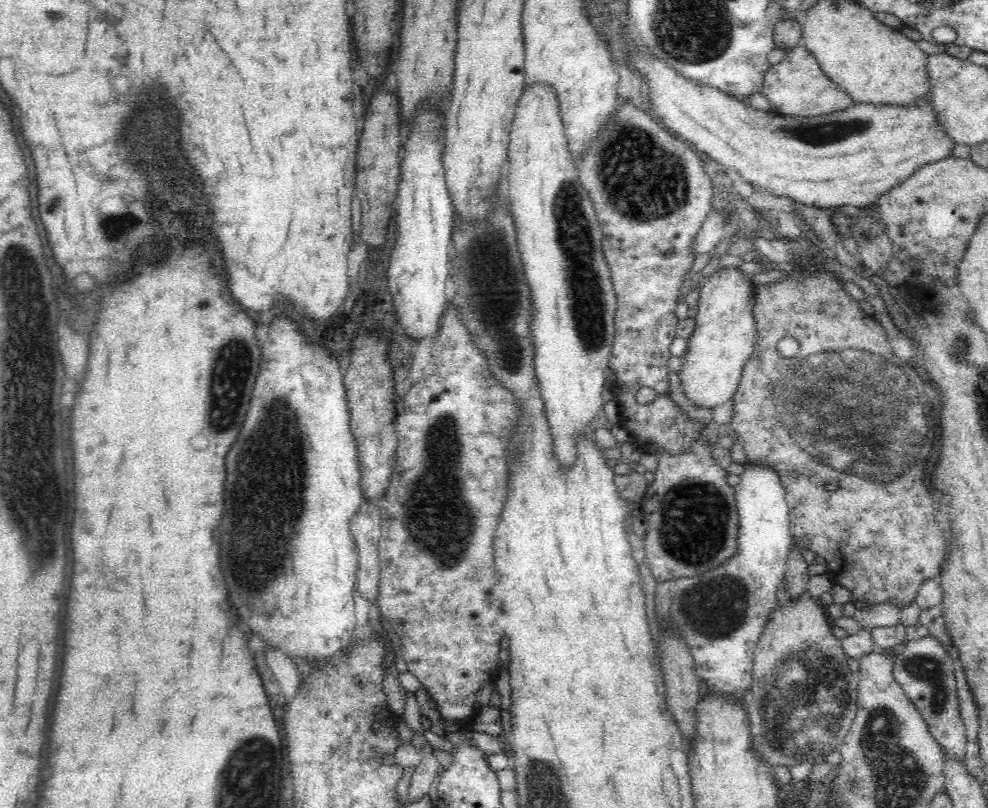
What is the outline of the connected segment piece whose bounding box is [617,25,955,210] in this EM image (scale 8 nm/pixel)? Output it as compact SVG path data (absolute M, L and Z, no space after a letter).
M627 25L624 28L626 30L621 31L617 43L625 46L628 63L634 68L632 71L638 71L646 78L648 102L653 116L666 130L690 144L698 154L708 155L716 162L718 169L735 170L750 185L769 191L770 195L785 196L796 203L825 210L844 205L851 208L866 207L904 182L917 168L950 156L955 147L955 143L944 133L942 125L936 121L929 94L926 99L909 107L856 103L844 110L811 117L764 112L713 86L682 76L647 46L630 45L632 39L626 37L630 28Z

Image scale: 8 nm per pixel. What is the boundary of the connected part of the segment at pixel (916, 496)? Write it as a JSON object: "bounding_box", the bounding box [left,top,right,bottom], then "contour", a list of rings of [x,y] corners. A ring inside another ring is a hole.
{"bounding_box":[728,228,948,609],"contour":[[[811,228],[809,230],[810,233],[802,233],[794,238],[782,236],[776,239],[782,241],[786,246],[785,250],[792,255],[788,262],[774,265],[775,270],[784,270],[786,274],[775,282],[754,285],[754,306],[752,306],[754,316],[752,317],[754,317],[754,325],[756,325],[756,343],[753,347],[753,354],[744,365],[742,379],[732,398],[734,415],[728,422],[729,430],[732,436],[742,438],[746,453],[743,464],[766,465],[779,475],[782,487],[786,490],[785,499],[789,508],[790,532],[799,546],[812,550],[826,560],[824,572],[830,576],[831,584],[847,588],[851,592],[850,602],[858,608],[890,603],[903,609],[915,601],[916,594],[918,594],[924,580],[934,578],[934,574],[940,574],[940,568],[942,568],[946,554],[948,554],[946,532],[940,528],[940,524],[934,516],[934,512],[936,512],[936,508],[932,506],[934,494],[928,488],[928,476],[926,476],[926,462],[930,462],[930,458],[932,458],[932,444],[934,444],[934,438],[938,434],[936,432],[938,426],[936,426],[936,418],[926,416],[926,410],[930,410],[930,394],[926,394],[926,382],[922,382],[922,378],[916,376],[918,374],[916,364],[908,364],[896,356],[888,338],[886,338],[884,327],[860,307],[860,302],[850,296],[850,293],[844,288],[844,282],[854,282],[860,285],[869,296],[883,299],[880,289],[868,278],[862,277],[852,269],[842,265],[836,257],[825,256],[815,235],[811,233]],[[786,336],[792,336],[800,343],[800,350],[793,358],[783,358],[777,350],[778,342]],[[828,480],[838,480],[842,484],[842,488],[836,492],[828,492],[824,488],[824,484]]]}

